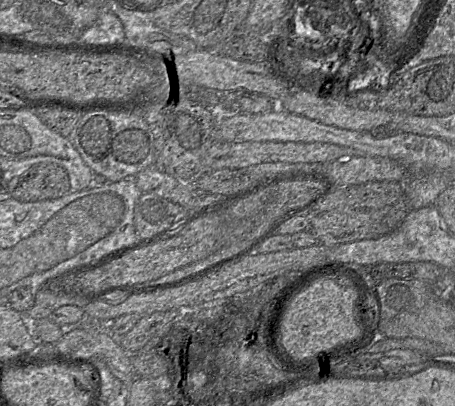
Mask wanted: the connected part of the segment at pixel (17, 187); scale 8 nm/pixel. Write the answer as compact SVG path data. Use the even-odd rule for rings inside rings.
M41 163L21 174L10 174L7 190L20 202L56 199L71 191L66 170L55 163Z

